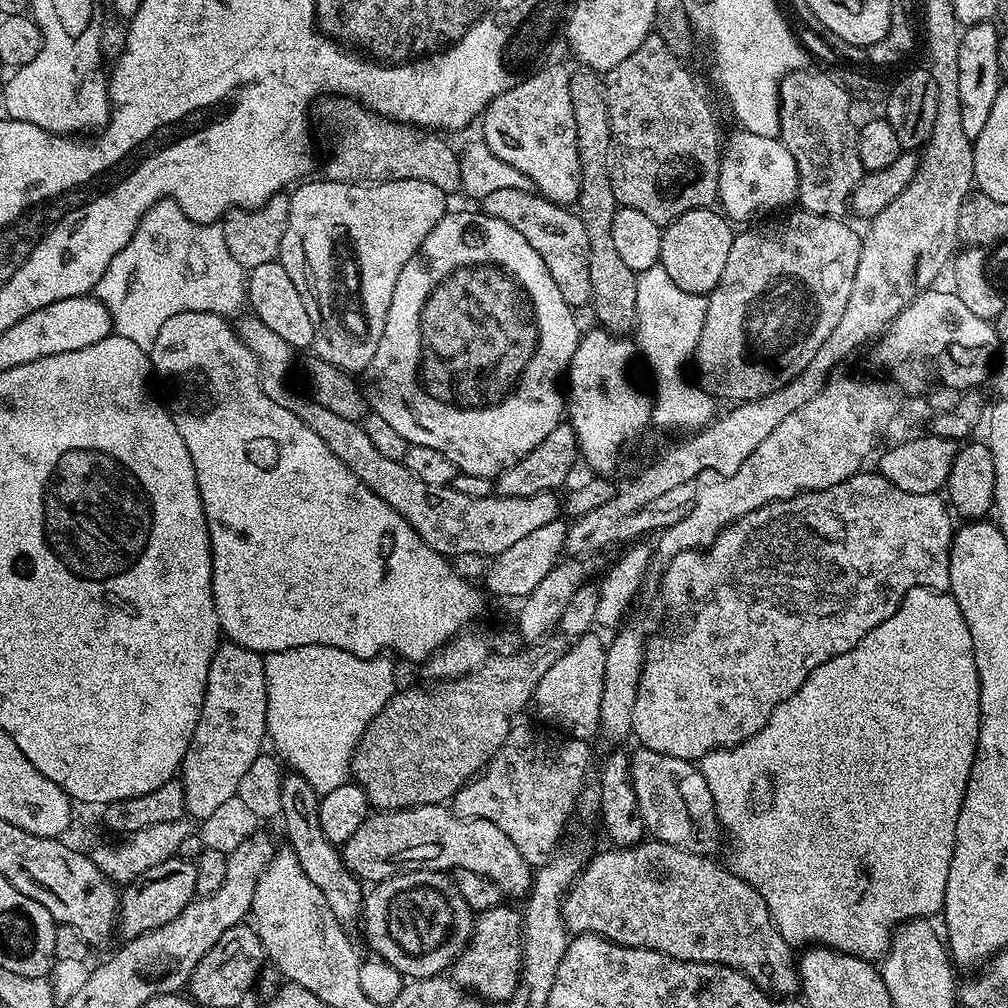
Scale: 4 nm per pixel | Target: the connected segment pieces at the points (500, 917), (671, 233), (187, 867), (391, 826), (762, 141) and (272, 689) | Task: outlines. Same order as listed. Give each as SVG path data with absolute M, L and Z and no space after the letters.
M506 906L487 909L479 913L471 940L459 953L458 963L451 969L451 979L464 990L471 984L477 984L489 1001L492 999L506 1002L514 994L520 981L520 969L524 959L523 943L522 916L517 909L516 912Z
M715 207L695 208L663 229L660 264L681 290L703 296L716 288L722 278L722 270L726 270L733 235L733 225Z
M173 858L168 861L159 862L156 866L146 870L139 879L123 885L118 896L118 932L124 935L125 941L130 941L136 936L146 934L158 926L166 926L166 922L174 922L182 910L194 899L196 895L196 865L193 861Z
M423 804L393 812L373 811L362 826L350 834L342 846L342 855L348 871L361 882L379 882L405 870L428 869L447 873L460 869L493 880L505 897L524 898L531 893L534 879L533 865L528 864L518 846L510 842L510 834L498 830L498 826L486 822L486 818L458 816L444 804Z
M741 128L735 131L721 149L717 201L733 223L748 224L752 218L797 199L797 163L777 137L754 134Z
M307 644L281 652L269 652L264 656L267 739L276 747L275 755L291 771L306 778L317 794L349 783L352 756L366 726L370 726L382 706L386 706L386 702L398 691L396 668L388 659L387 655L381 654L363 660L346 650L321 644Z

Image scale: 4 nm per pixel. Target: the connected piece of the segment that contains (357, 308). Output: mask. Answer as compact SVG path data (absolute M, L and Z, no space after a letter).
M410 174L405 175L403 180L382 180L379 182L336 182L323 178L311 180L297 183L291 189L288 197L290 202L290 222L286 222L286 234L282 234L282 246L280 247L278 263L284 267L286 274L290 274L290 279L294 281L294 286L306 306L306 314L310 314L310 323L314 325L311 351L319 359L330 362L342 370L360 374L363 373L364 367L370 362L370 358L374 356L374 350L378 346L378 338L382 334L382 326L390 308L390 298L394 294L398 274L402 274L402 266L406 266L406 262L410 262L412 255L420 251L426 234L430 234L430 230L444 216L446 194L442 190L438 190L438 186L434 186L434 182L422 182Z

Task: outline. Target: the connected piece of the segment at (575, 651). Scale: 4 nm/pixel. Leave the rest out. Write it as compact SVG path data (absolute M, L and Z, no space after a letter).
M584 633L577 641L574 640L562 655L558 659L552 661L550 669L546 670L546 673L539 679L538 686L535 687L535 694L533 696L533 709L536 708L537 714L546 722L566 731L566 733L571 739L575 740L587 740L593 739L593 735L597 735L600 729L600 718L601 718L601 698L602 698L602 686L605 684L605 666L606 658L605 654L607 652L607 647L605 641L602 642L601 638L592 633Z

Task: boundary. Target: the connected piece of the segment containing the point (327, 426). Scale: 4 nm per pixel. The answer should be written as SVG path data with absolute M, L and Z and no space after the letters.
M244 314L239 317L238 335L242 343L256 355L260 373L260 389L278 406L286 406L293 412L342 462L359 480L382 502L386 502L402 519L411 526L436 552L443 556L455 558L462 554L482 554L495 558L502 550L510 550L514 542L526 538L526 534L538 530L538 526L546 526L546 522L557 519L562 512L562 500L556 497L555 491L539 492L529 496L502 496L493 494L486 498L466 498L466 494L458 494L450 486L430 486L430 482L422 482L406 470L406 466L398 460L391 460L378 454L374 446L370 446L370 438L366 438L366 430L355 420L338 418L338 414L326 410L326 406L316 403L311 398L299 396L288 385L288 375L292 372L292 356L294 349L279 334L274 334L270 326L266 326L254 315Z

